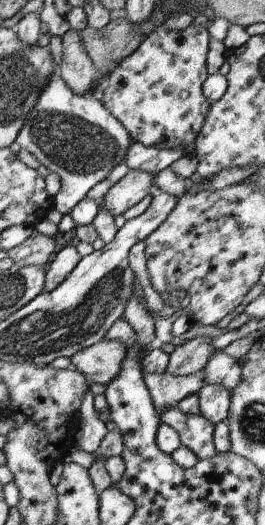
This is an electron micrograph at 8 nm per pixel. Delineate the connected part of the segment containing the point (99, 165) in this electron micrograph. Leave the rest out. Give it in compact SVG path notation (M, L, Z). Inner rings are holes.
M58 73L51 74L51 80L43 88L38 101L27 116L26 124L19 130L19 136L16 142L21 148L28 150L30 154L36 156L36 160L40 164L44 164L50 172L56 172L61 178L61 189L58 194L53 197L53 208L59 210L63 215L70 214L84 198L88 191L95 185L107 178L108 173L115 168L116 165L124 162L127 154L127 148L134 141L128 131L124 128L123 123L119 121L106 107L104 100L98 101L92 95L92 91L88 91L82 96L76 95L75 91L67 85L67 82Z

